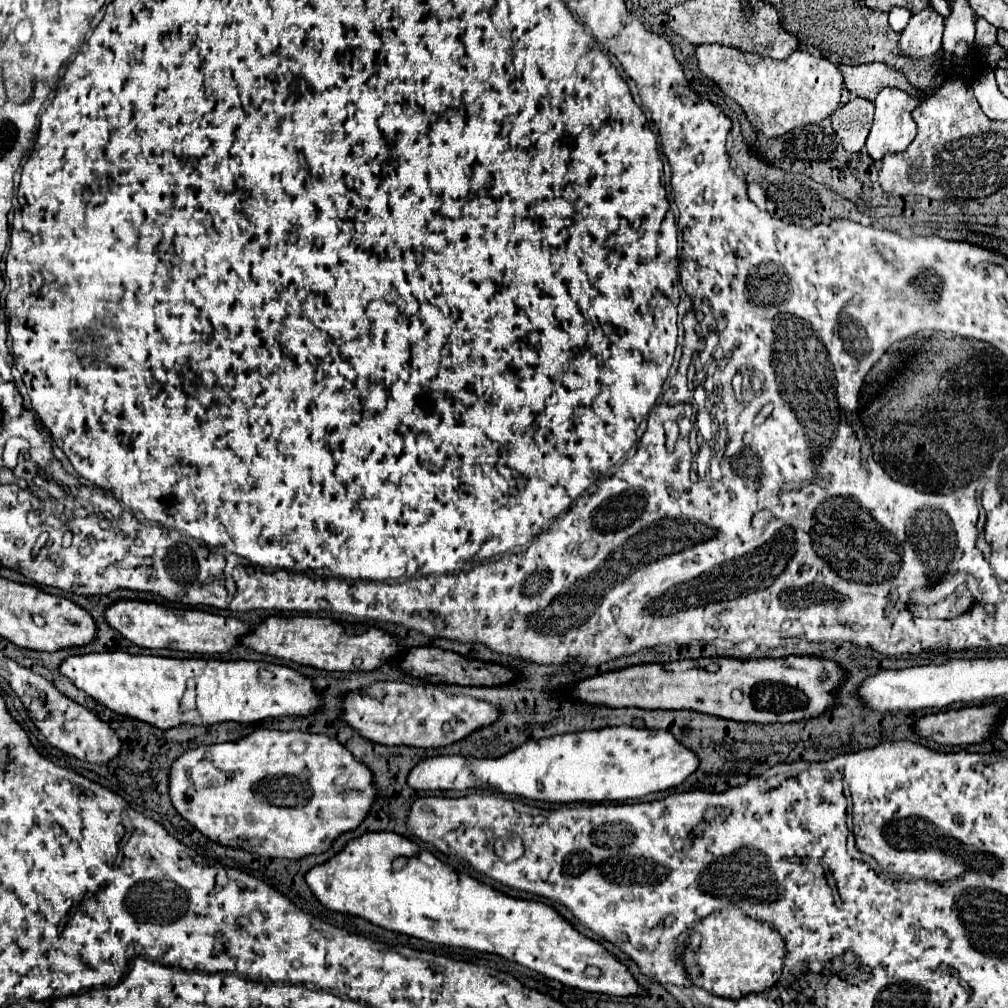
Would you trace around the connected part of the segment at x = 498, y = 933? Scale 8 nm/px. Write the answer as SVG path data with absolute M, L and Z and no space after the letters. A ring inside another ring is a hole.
M365 832L349 840L331 860L313 866L305 874L305 882L321 906L365 918L393 932L439 946L491 952L585 992L609 996L645 992L615 956L601 944L579 934L551 906L535 900L511 898L471 876L461 876L431 852L421 850L415 842L395 832ZM395 856L409 858L409 864L399 872L391 870L391 860ZM587 966L599 968L599 974L595 978L585 976Z

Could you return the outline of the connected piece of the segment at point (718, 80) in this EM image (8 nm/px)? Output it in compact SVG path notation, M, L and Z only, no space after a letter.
M701 44L695 56L699 70L745 110L757 132L769 138L783 136L799 126L819 124L841 108L843 72L839 64L813 56L807 50L795 50L785 60L773 60L721 44Z

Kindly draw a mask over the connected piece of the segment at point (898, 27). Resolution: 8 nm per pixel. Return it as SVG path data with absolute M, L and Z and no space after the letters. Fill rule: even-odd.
M893 8L889 12L889 24L895 32L901 32L907 26L909 18L911 18L911 12L907 8Z

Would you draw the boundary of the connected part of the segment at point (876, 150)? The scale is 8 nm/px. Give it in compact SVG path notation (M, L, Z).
M883 88L883 92L879 92L877 100L873 102L875 120L873 120L873 126L871 126L867 144L865 144L865 148L873 160L881 160L881 156L887 152L903 152L913 142L913 138L917 134L917 124L915 124L911 112L929 96L931 94L927 94L927 92L923 92L921 96L909 96L907 92L903 92L899 88Z

